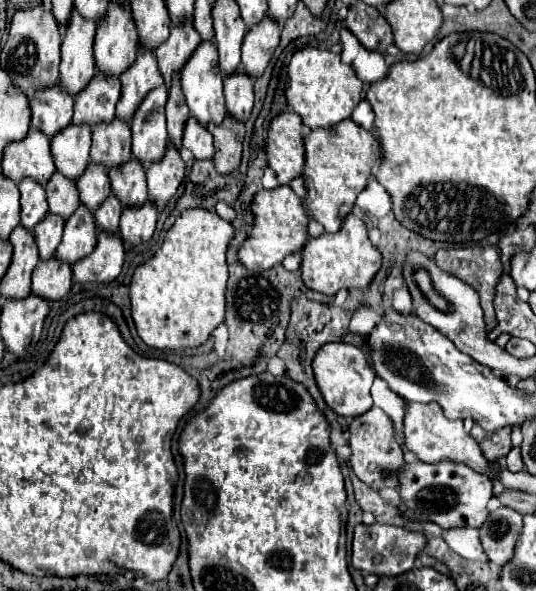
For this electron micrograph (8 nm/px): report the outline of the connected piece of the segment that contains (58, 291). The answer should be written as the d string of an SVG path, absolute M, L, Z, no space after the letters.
M55 257L51 261L39 261L33 271L31 293L43 297L45 301L59 301L71 289L71 267L59 263Z

